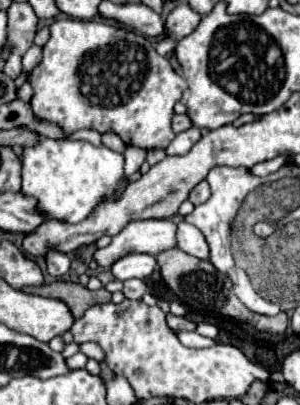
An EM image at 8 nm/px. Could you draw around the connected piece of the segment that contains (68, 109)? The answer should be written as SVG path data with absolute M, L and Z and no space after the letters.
M71 17L53 21L49 31L51 37L43 47L43 59L29 77L29 83L35 91L31 109L37 119L57 125L65 137L79 129L95 129L99 133L113 131L123 139L125 145L141 147L145 151L165 149L173 141L173 107L181 99L187 83L181 75L175 73L165 57L157 55L155 47L145 35L121 25L107 25L101 21L83 21Z

